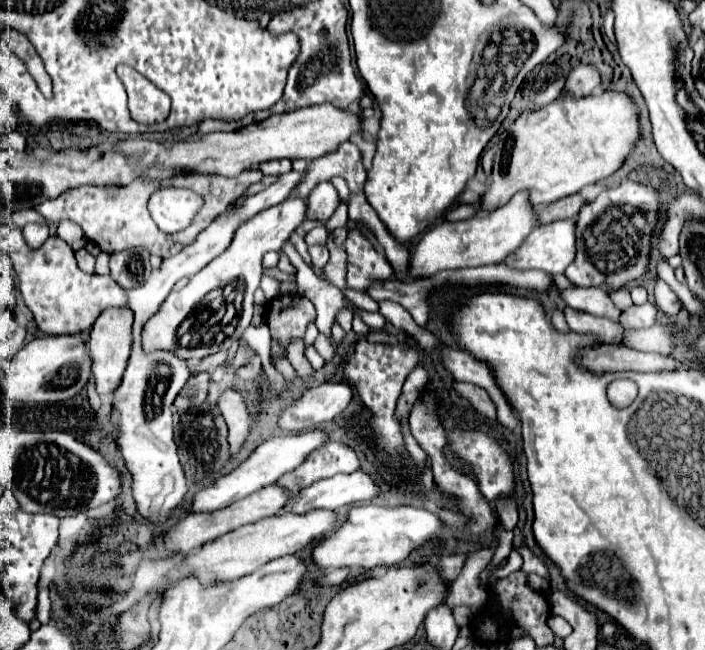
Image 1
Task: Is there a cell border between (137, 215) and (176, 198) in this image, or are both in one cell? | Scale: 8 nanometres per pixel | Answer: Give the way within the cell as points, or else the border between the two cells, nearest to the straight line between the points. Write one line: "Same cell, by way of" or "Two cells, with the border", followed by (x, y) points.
Two cells, with the border (163, 187), (157, 189), (150, 196), (147, 207), (150, 218), (161, 231), (166, 233)

